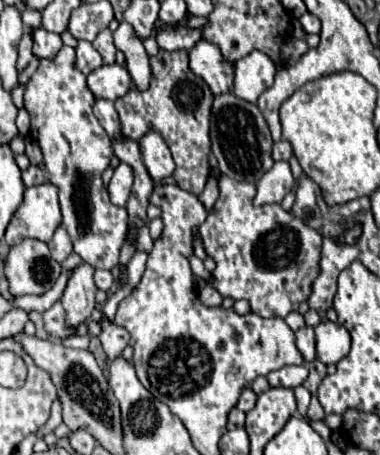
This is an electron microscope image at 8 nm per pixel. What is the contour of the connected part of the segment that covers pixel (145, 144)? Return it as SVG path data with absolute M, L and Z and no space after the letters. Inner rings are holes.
M148 131L140 139L140 149L142 149L146 169L148 169L154 183L160 183L162 179L166 179L174 173L172 155L170 155L164 139L160 139L160 135L156 135L154 131Z

